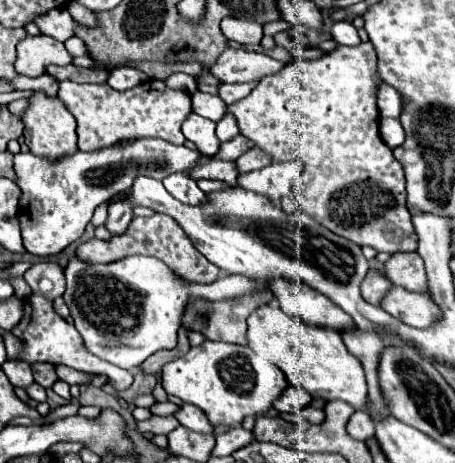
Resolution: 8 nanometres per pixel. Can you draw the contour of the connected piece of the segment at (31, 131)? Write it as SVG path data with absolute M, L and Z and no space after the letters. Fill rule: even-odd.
M35 92L29 98L29 108L23 116L23 124L25 124L25 130L23 130L25 144L29 146L29 150L35 156L47 158L49 162L57 162L61 158L67 158L67 156L73 156L75 152L79 152L75 118L59 98L47 98L43 92Z

